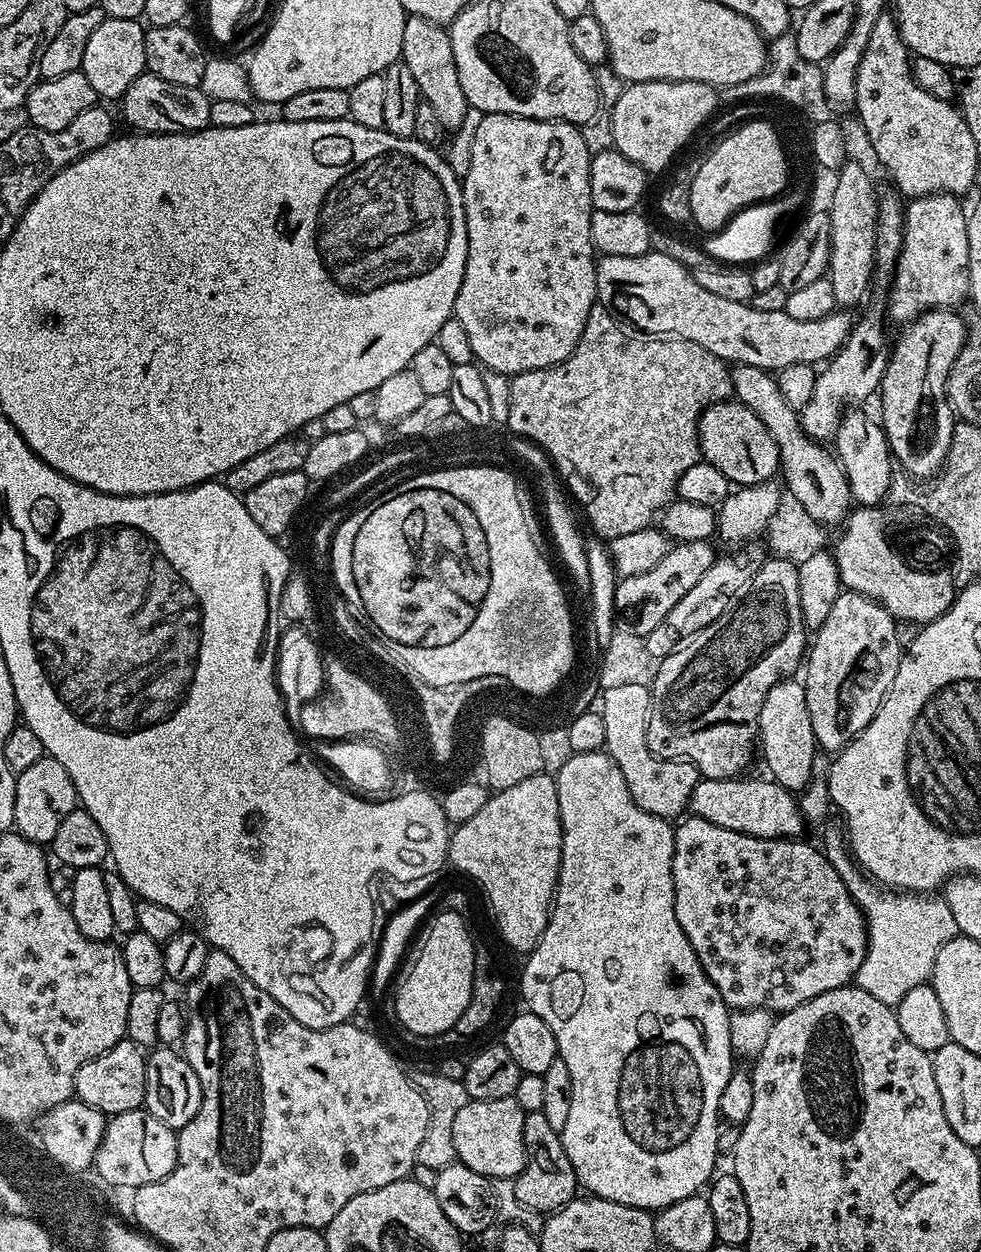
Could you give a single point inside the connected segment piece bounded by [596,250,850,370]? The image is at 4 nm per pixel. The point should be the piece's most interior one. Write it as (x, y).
(656, 294)

